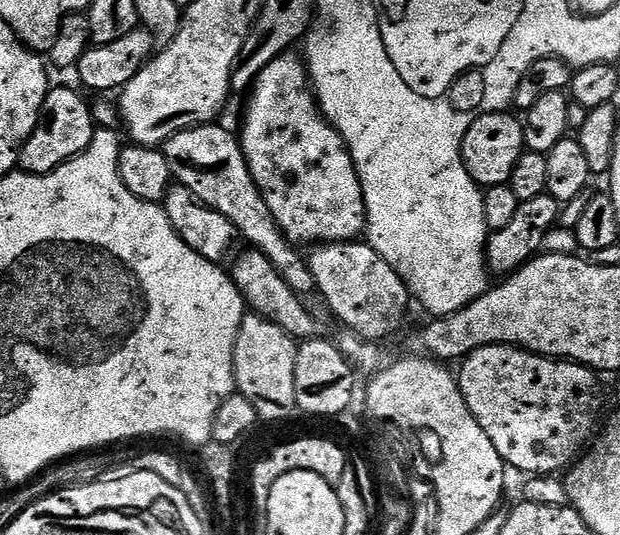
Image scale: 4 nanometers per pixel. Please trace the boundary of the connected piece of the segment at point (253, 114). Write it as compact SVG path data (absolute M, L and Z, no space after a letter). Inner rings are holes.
M294 52L284 53L272 60L272 64L268 64L268 68L264 68L255 80L249 98L240 129L242 151L258 191L264 196L287 240L299 247L310 248L315 244L361 239L367 220L358 169L354 166L346 141L322 114L305 61L299 55L297 58Z

